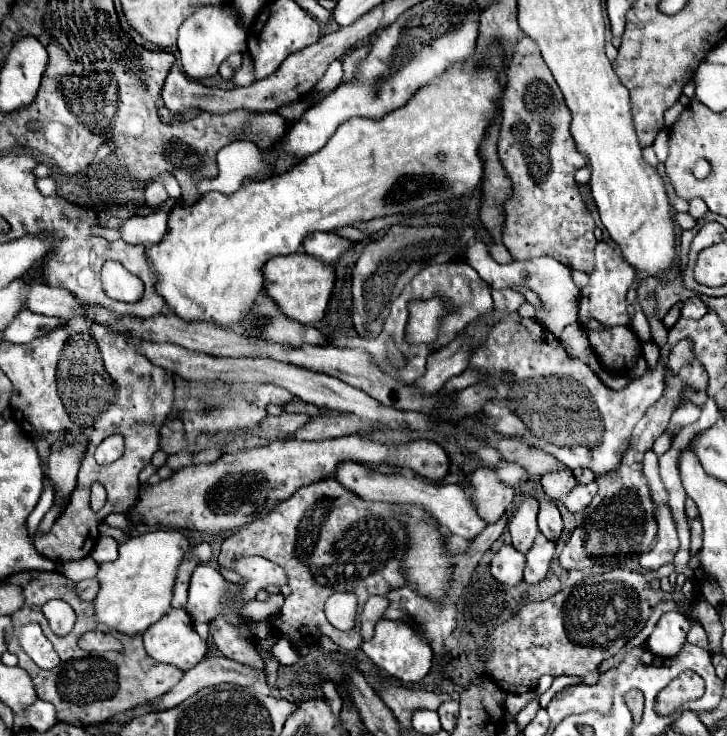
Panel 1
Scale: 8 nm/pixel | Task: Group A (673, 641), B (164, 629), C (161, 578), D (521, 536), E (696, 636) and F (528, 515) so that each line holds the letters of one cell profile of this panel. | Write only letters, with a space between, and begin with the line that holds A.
A
B
C
D F
E

